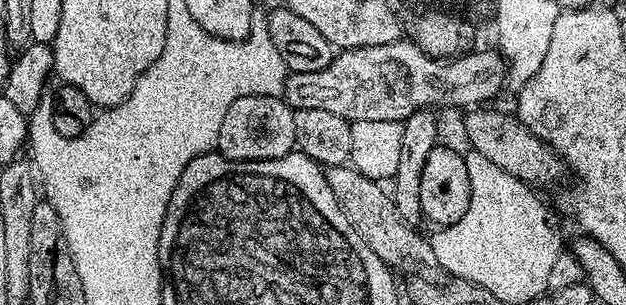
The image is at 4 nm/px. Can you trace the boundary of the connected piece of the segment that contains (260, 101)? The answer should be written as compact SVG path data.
M241 96L229 104L229 112L225 112L225 120L221 124L221 136L217 147L218 153L233 162L256 162L257 160L273 160L296 149L293 136L293 116L295 111L283 101L282 97Z

